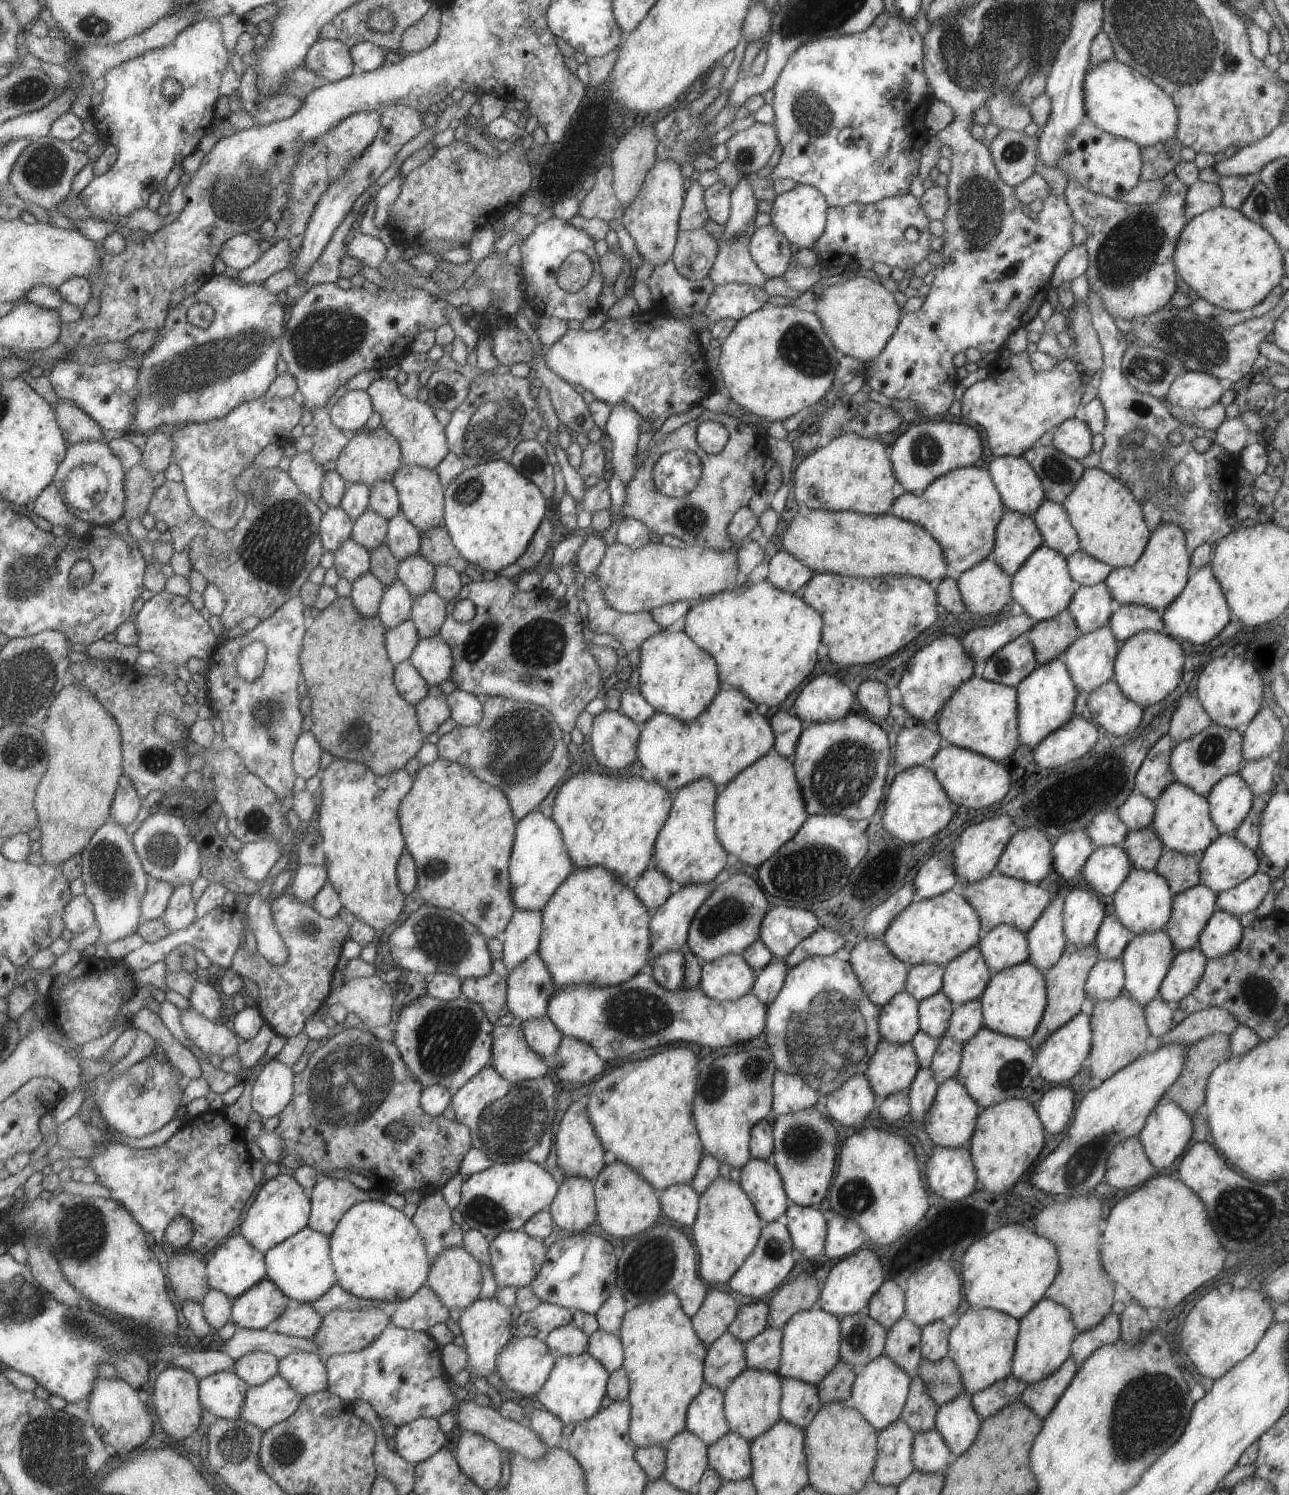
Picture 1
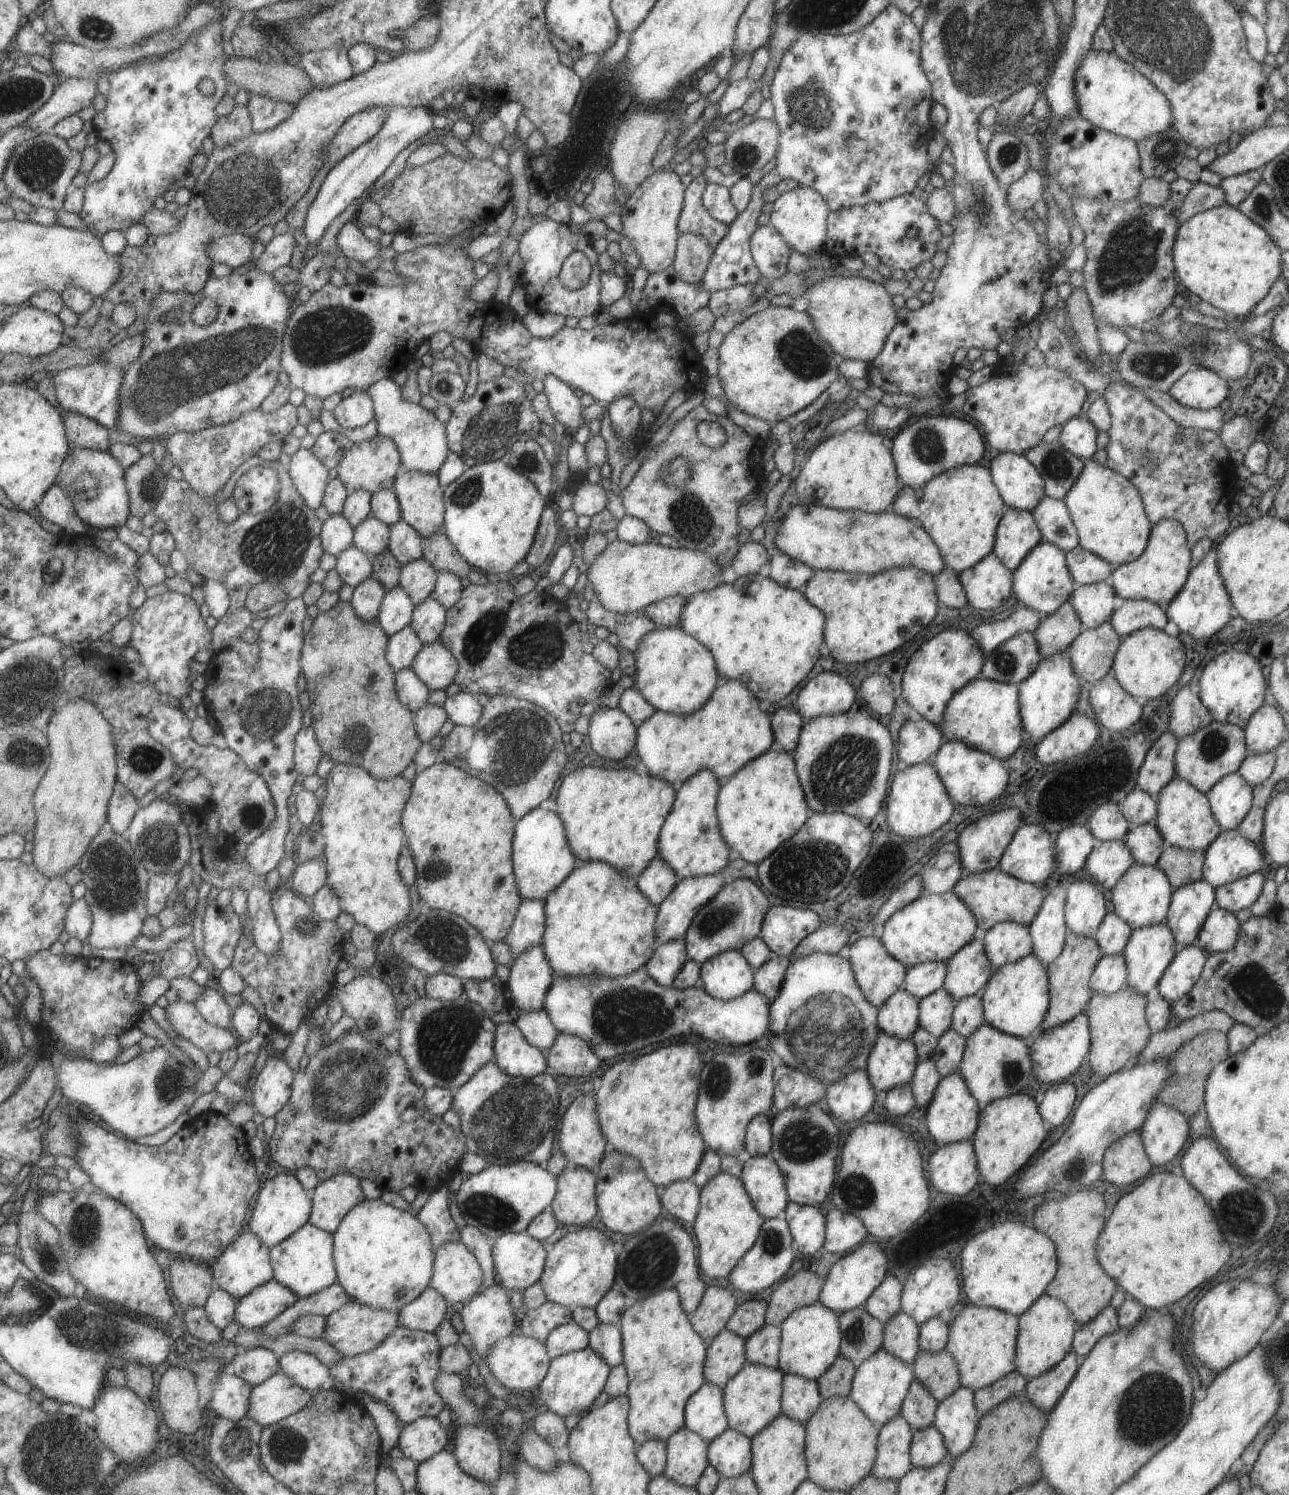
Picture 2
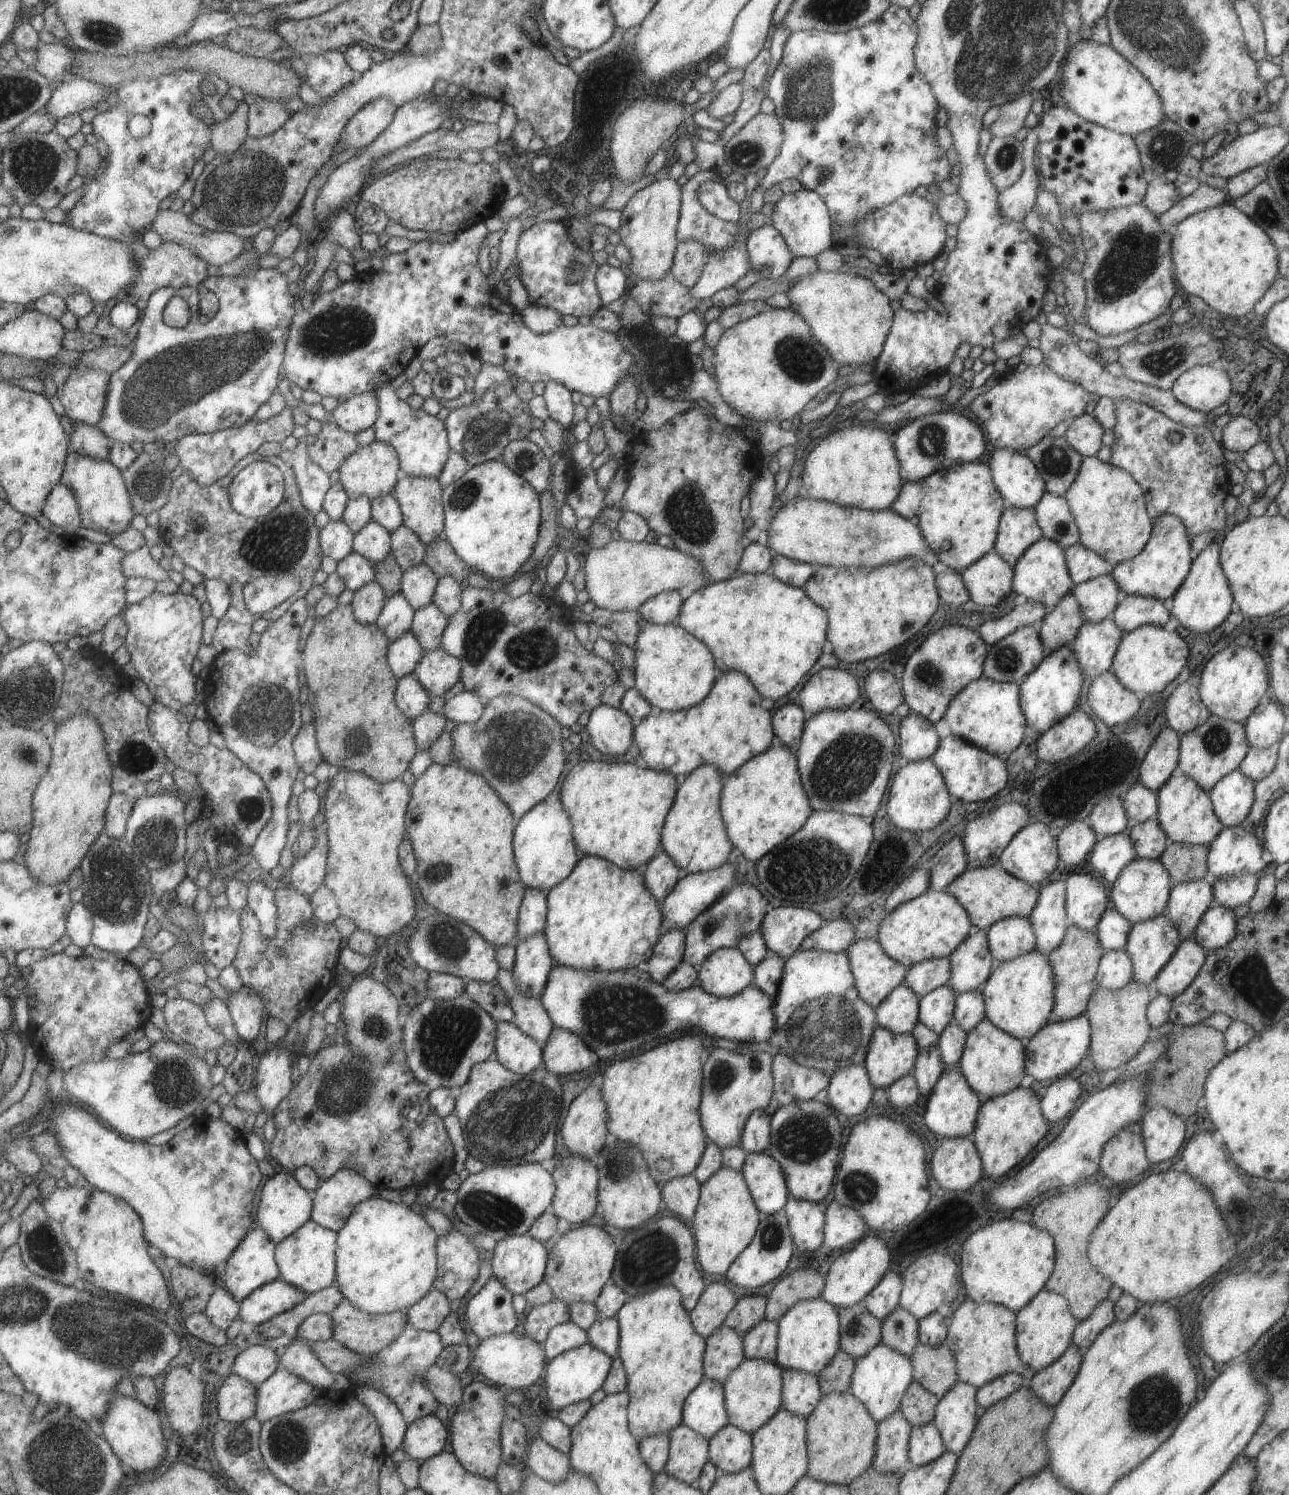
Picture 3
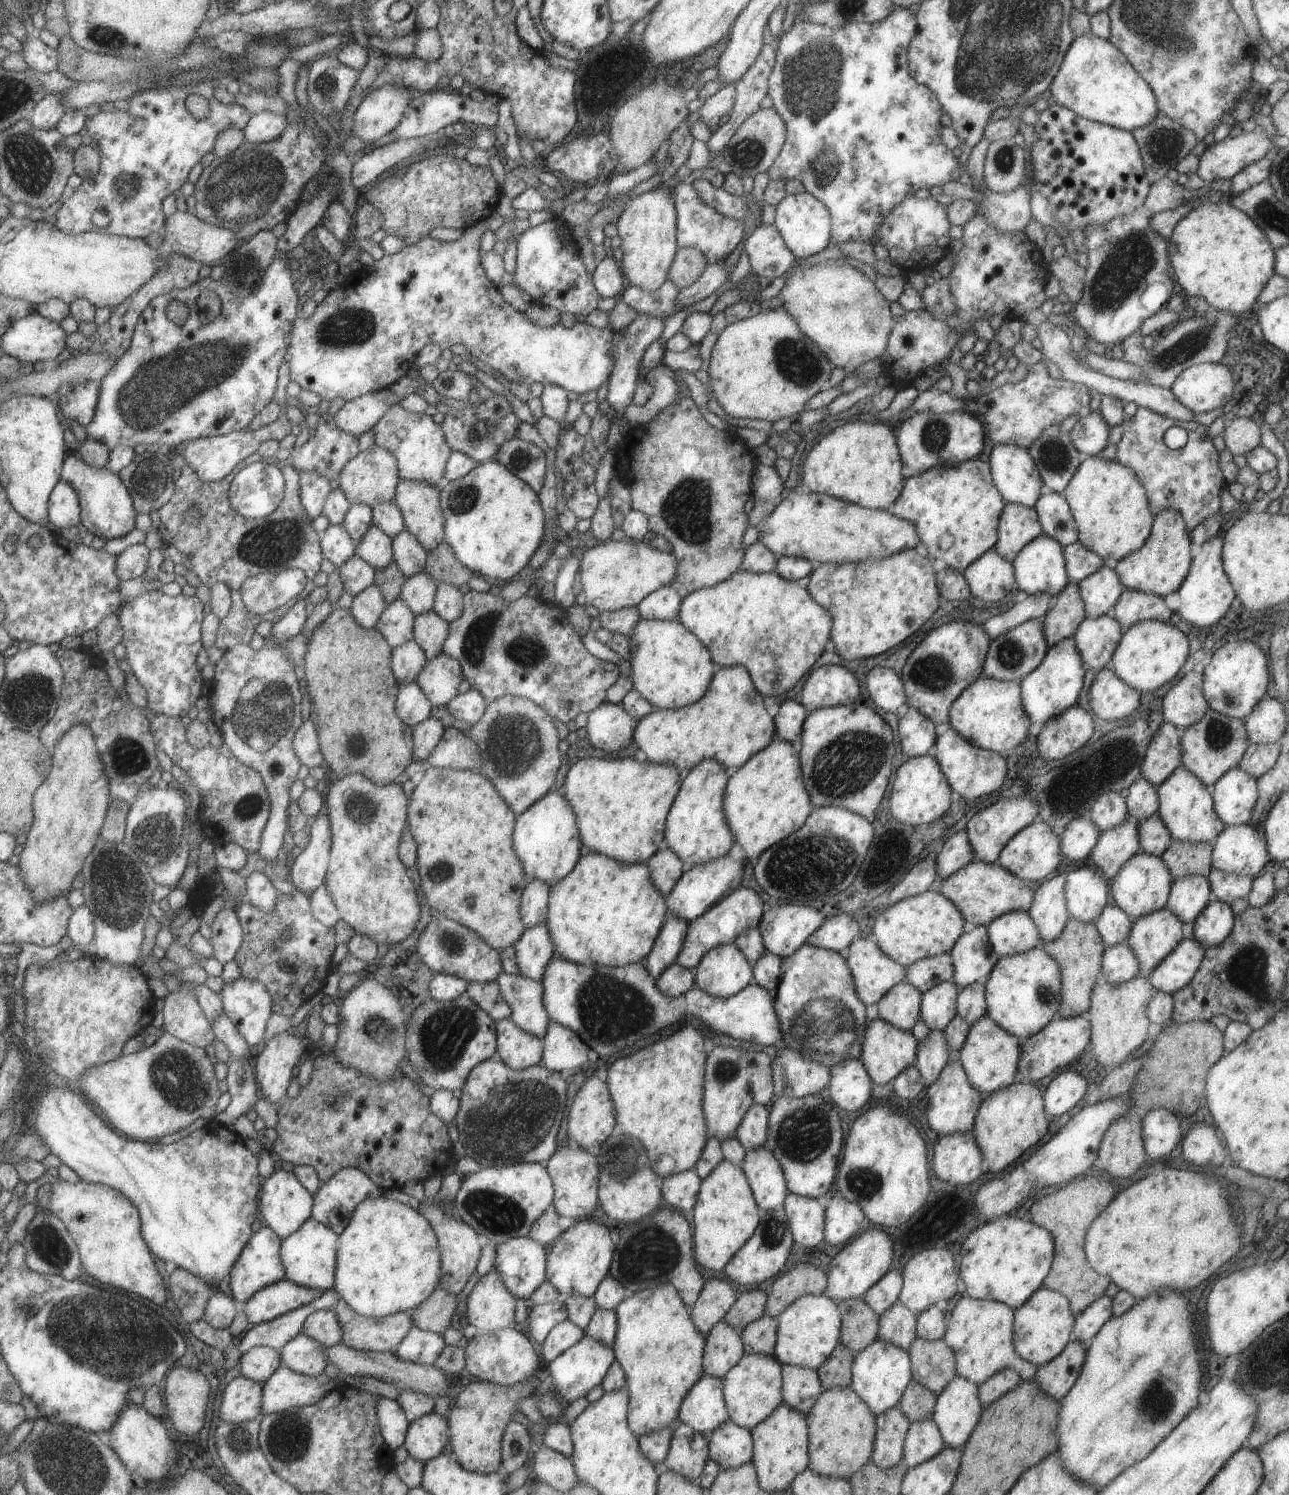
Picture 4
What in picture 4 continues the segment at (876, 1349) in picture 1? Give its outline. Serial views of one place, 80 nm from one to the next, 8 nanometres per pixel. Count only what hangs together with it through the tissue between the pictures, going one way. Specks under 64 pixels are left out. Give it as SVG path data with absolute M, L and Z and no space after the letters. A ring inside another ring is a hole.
M861 1300L837 1303L840 1315L840 1344L854 1355L878 1339L878 1316Z

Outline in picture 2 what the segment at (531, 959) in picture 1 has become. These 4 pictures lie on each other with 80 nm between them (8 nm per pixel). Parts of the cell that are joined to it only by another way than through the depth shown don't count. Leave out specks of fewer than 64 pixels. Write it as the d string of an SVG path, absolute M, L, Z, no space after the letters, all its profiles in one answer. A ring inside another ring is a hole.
M541 942L520 952L512 960L509 972L506 985L515 1008L539 1010L554 977Z

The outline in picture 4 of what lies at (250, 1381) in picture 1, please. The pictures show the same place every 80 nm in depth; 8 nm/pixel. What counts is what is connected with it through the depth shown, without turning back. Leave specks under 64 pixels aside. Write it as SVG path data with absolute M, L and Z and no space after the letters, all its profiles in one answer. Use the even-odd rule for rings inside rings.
M259 1346L243 1352L238 1364L241 1376L263 1384L275 1370L281 1367L281 1360L280 1355L274 1349Z

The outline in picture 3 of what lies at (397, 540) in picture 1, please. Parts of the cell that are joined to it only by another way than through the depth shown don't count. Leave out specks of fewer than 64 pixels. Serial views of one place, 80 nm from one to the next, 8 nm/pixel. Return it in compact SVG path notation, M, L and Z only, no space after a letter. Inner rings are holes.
M403 524L390 533L390 553L403 573L422 562L425 547L419 537Z

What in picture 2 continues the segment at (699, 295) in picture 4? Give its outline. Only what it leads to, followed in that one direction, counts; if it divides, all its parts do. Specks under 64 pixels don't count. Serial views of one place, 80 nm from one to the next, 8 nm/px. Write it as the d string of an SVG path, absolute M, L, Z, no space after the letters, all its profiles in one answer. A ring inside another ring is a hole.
M887 5L871 22L868 22L859 30L853 31L848 35L830 35L819 32L809 32L800 34L793 42L790 42L788 49L785 50L780 58L777 70L774 72L773 79L769 81L770 101L774 108L774 116L771 120L775 121L779 131L778 152L775 155L775 166L769 172L764 174L756 185L752 186L750 199L747 206L734 218L734 221L728 225L727 234L719 241L710 256L707 268L703 273L700 284L706 293L711 294L719 289L728 289L735 285L746 285L755 282L760 276L752 256L750 255L750 236L756 229L755 220L761 214L761 195L767 187L774 187L780 180L793 179L799 185L809 187L818 192L825 200L830 211L838 211L839 209L849 208L852 206L867 205L872 202L880 203L904 194L912 192L917 184L917 180L925 173L939 172L938 166L942 162L937 159L929 166L929 157L927 146L931 135L933 135L930 123L930 108L934 101L931 96L931 87L925 73L919 64L920 57L920 30L917 29L908 14L899 10L895 5Z

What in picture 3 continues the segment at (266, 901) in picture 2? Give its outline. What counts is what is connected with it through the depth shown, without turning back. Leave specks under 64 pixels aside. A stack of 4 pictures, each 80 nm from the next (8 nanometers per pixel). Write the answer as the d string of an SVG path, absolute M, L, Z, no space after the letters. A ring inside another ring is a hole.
M261 880L246 884L246 908L257 917L265 942L276 935L276 904L274 889L264 885Z

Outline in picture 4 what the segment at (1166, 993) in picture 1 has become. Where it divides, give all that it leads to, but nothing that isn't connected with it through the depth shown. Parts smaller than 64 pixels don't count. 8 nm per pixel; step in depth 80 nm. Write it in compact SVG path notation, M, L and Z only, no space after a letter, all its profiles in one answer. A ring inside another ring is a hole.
M1194 938L1182 939L1177 946L1163 957L1154 969L1151 969L1147 978L1152 988L1170 995L1185 986L1195 972L1203 958L1205 948Z

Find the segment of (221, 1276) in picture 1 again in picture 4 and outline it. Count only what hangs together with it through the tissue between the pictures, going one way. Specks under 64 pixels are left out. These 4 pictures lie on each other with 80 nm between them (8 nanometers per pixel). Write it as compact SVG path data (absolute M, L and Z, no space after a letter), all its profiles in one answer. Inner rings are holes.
M262 1226L245 1242L241 1254L237 1256L237 1260L233 1262L231 1272L229 1272L229 1288L232 1299L238 1305L243 1305L257 1290L284 1279L283 1266L279 1260L279 1246L280 1239L267 1226Z

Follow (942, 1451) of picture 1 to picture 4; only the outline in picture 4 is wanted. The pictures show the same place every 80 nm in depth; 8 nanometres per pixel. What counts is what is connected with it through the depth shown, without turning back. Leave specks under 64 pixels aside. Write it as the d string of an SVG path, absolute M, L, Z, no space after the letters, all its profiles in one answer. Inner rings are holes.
M932 1419L910 1423L904 1441L901 1462L914 1467L933 1458L945 1447L941 1433Z

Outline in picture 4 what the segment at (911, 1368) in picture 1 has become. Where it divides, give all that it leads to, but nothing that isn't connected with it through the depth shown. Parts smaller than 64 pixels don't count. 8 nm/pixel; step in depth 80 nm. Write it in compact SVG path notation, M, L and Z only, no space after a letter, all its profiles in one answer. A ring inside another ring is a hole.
M896 1300L878 1316L878 1339L908 1350L916 1337L916 1314Z

